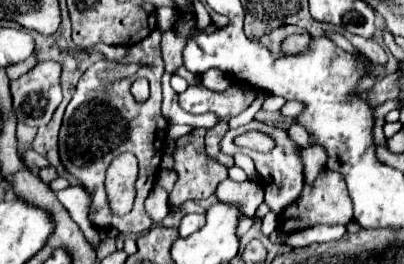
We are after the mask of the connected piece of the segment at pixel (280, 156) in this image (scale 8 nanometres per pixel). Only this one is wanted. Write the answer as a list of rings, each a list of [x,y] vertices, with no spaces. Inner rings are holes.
[[[252,120],[250,124],[246,126],[240,126],[236,130],[230,130],[224,140],[222,140],[222,152],[234,156],[236,152],[244,152],[248,154],[254,164],[256,164],[256,170],[260,172],[262,176],[262,186],[264,186],[264,192],[266,192],[266,204],[272,208],[272,212],[280,214],[280,208],[288,206],[292,200],[296,200],[296,196],[300,194],[300,188],[304,184],[304,170],[302,170],[302,162],[300,162],[300,156],[298,156],[298,144],[294,144],[286,130],[280,130],[280,128],[274,128],[274,126],[268,126],[268,124],[262,124],[262,122],[256,122]],[[250,130],[258,130],[258,132],[266,132],[272,140],[274,140],[274,148],[270,152],[254,152],[254,150],[248,150],[248,148],[240,148],[234,144],[234,136],[240,136],[244,132],[250,132]]]

